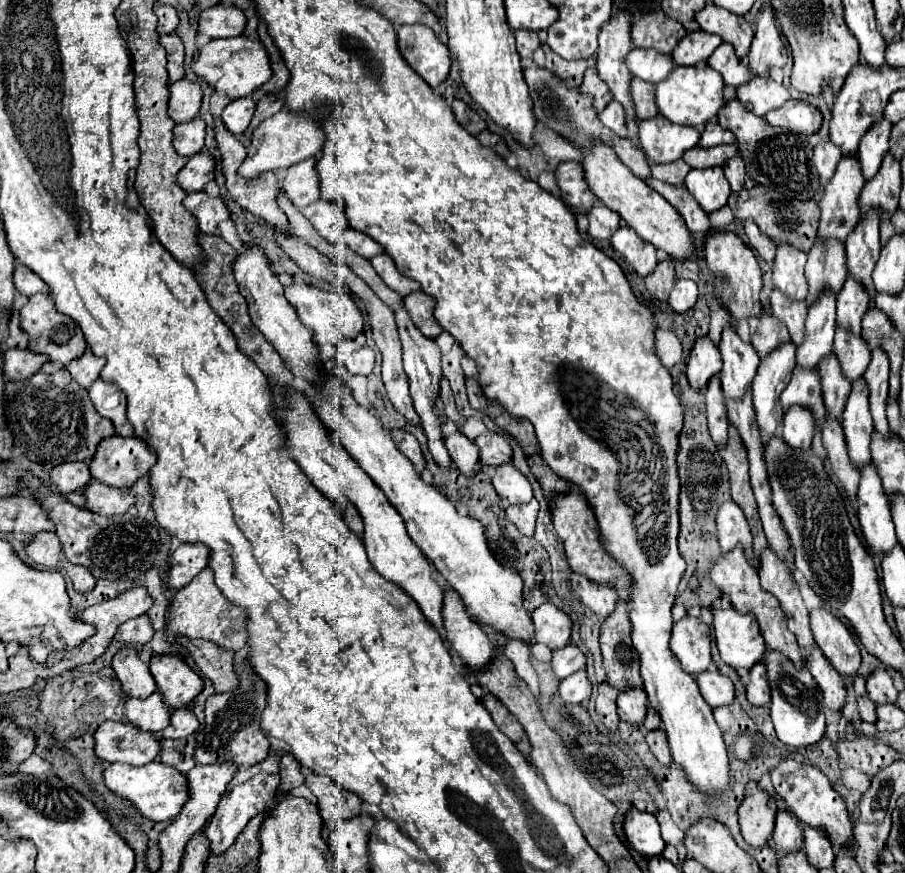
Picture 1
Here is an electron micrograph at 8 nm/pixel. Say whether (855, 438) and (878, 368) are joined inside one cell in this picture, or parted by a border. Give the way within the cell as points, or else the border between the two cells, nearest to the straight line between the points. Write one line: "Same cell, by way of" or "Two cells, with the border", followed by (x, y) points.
Two cells, with the border (863, 377), (863, 379), (866, 381), (869, 390), (869, 409), (870, 414), (873, 418), (873, 425), (875, 431)

